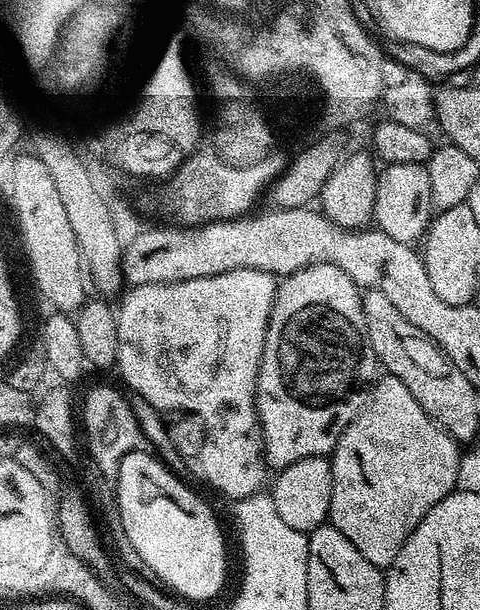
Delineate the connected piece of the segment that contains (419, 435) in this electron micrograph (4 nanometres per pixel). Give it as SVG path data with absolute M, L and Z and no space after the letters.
M383 375L373 385L370 403L340 434L329 457L332 466L329 523L368 562L385 570L400 554L412 530L420 526L424 514L455 491L461 460L459 441L452 439L425 412L400 378Z

